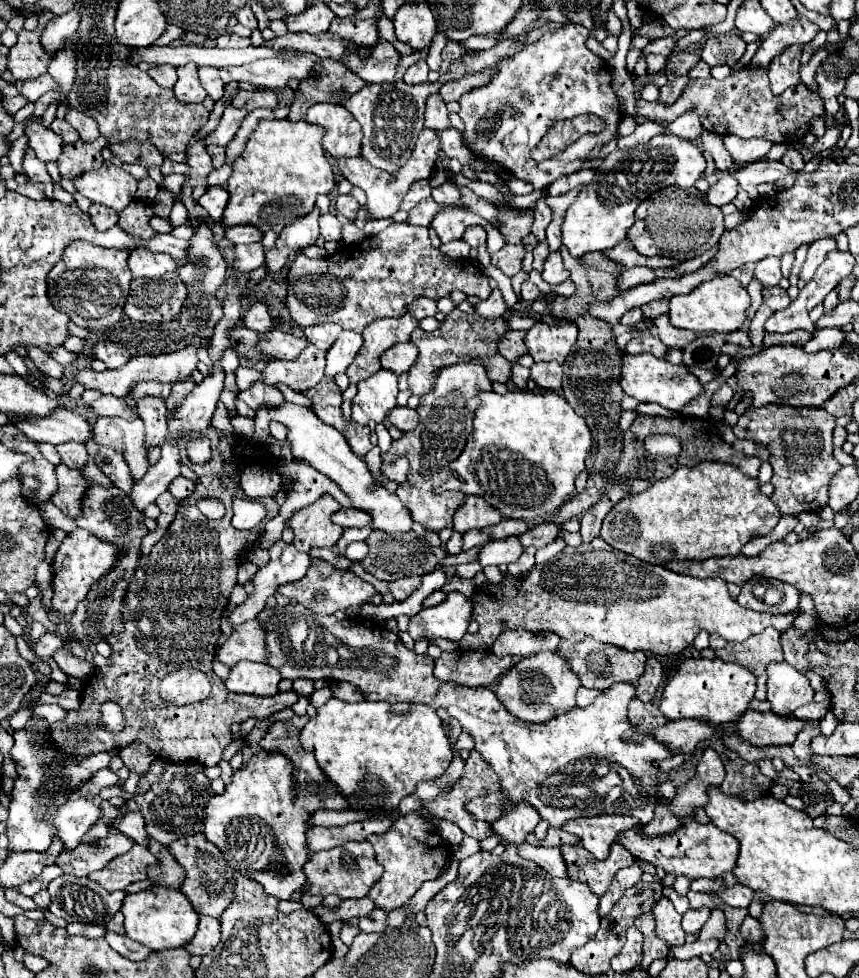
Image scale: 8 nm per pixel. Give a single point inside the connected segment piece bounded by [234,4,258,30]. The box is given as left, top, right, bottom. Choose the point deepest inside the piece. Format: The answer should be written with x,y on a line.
245,16

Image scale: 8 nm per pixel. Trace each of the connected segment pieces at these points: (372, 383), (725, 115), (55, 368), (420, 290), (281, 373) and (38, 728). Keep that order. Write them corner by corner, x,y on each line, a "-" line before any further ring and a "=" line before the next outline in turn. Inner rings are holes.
378,370
358,384
358,394
352,400
352,420
362,426
368,422
384,422
396,406
396,394
396,376
390,370
=
740,70
724,80
694,80
684,94
670,106
660,102
646,102
638,100
636,104
636,118
646,118
652,122
674,122
678,116
696,108
700,120
708,132
716,134
736,134
740,138
762,138
774,144
792,144
798,142
804,134
810,132
810,124
814,116
824,114
824,102
818,94
810,92
804,84
788,88
784,94
774,96
770,92
768,76
764,70
=
28,348
28,358
36,364
38,370
42,370
44,374
52,376
52,378
62,378
64,374
64,366
58,364
56,360
52,360
42,348
=
404,222
404,224
392,224
380,234
368,236
358,244
344,246
340,252
322,260
310,260
304,254
298,254
288,272
286,306
292,318
302,328
314,326
320,322
334,322
334,324
340,324
344,330
362,332
376,318
404,316
408,304
420,296
440,300
440,298
446,298
452,290
478,296
480,300
484,300
492,292
488,284
488,276
482,270
478,270
470,260
450,260
430,244
428,228
420,228
=
310,344
298,360
272,360
260,374
260,382
268,386
286,384
296,392
308,392
324,378
326,352
=
36,716
30,718
28,726
22,730
16,730
14,736
14,748
10,750
12,758
16,760
16,768
20,778
14,782
14,800
10,804
10,816
8,816
8,849
10,851
24,852
47,850
52,844
52,838
56,836
56,830
50,826
52,814
56,806
60,806
66,800
68,790
80,788
84,780
94,776
96,770
106,768
114,756
118,756
118,750
100,752
94,756
84,758
82,762
68,762
66,754
62,750
56,750
50,746
42,734
48,730
48,724

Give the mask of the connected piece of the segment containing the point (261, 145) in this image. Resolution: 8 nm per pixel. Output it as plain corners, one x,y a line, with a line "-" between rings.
260,120
256,130
246,142
244,152
236,158
234,162
234,172
228,178
228,192
230,200
224,212
224,226
236,226
236,224
254,224
262,232
274,230
282,232
286,224
292,220
306,216
312,212
314,202
320,194
330,194
336,188
334,182
334,172
328,160
328,154
322,148
322,138
324,138
324,128
312,126
306,120
290,122
290,120

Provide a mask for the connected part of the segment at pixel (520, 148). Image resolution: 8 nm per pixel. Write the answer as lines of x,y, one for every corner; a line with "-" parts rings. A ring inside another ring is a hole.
566,24
566,28
546,32
540,40
528,44
518,54
504,60
500,64
498,76
492,78
490,84
486,84
484,88
474,88
470,94
464,94
460,98
460,118
466,126
462,132
462,138
468,142
468,148
474,156
484,156
486,160
498,162
512,176
532,184
534,190
542,190
542,188
548,188
556,178
568,176
568,174
558,174
558,172
556,174
540,174
540,164
530,160
530,150
544,138
544,134
552,128
552,124
580,116
580,114
596,114
606,120
606,128
602,134
586,136
580,140
580,156
576,156
578,164
584,164
586,156
592,150
618,138
620,108
618,108
618,98
612,90
610,70
602,58
598,58
596,54
592,54
588,50
586,38
588,38
588,28
584,28
580,24

